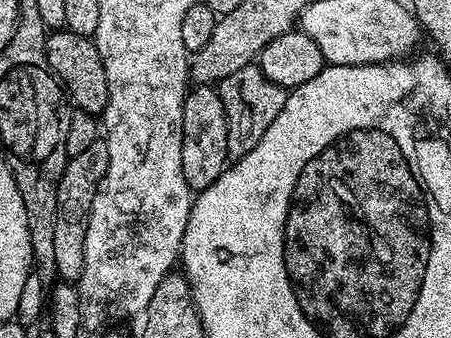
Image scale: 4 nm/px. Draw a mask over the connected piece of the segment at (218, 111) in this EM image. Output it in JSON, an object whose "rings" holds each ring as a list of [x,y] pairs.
{"rings":[[[194,85],[184,99],[182,108],[182,174],[191,191],[201,191],[212,187],[212,183],[216,183],[216,179],[220,179],[222,172],[228,168],[226,156],[230,153],[230,140],[232,140],[230,120],[226,118],[224,111],[223,94],[219,90],[217,93],[216,90],[214,85]]]}

